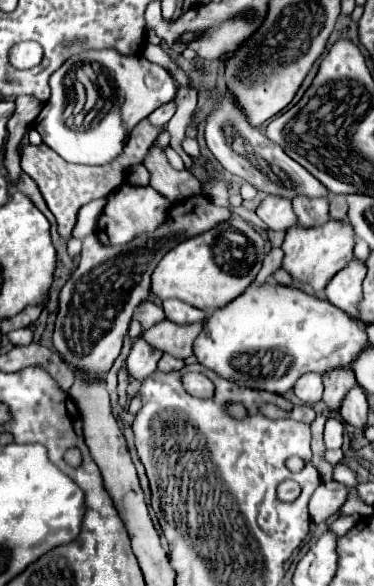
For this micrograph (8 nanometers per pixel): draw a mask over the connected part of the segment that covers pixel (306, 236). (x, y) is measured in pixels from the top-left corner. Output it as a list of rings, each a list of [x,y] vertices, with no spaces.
[[[329,221],[323,227],[291,227],[285,233],[283,241],[283,263],[281,267],[297,281],[303,285],[309,285],[317,295],[323,295],[325,285],[333,279],[333,275],[343,269],[351,259],[353,259],[353,243],[355,243],[355,233],[349,221]]]

